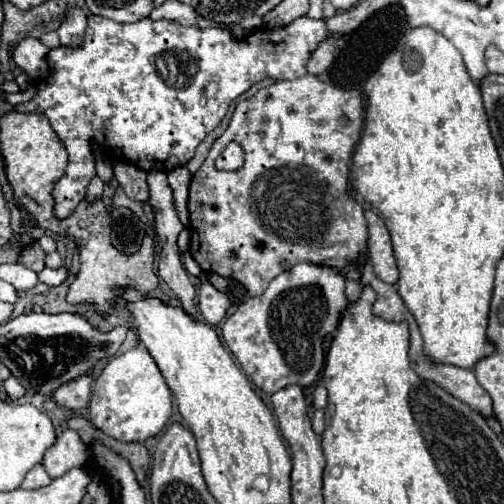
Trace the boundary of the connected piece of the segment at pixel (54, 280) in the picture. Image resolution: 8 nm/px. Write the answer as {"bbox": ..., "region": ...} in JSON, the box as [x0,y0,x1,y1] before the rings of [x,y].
{"bbox":[38,267,66,287],"region":[[[64,267],[54,269],[52,273],[46,273],[46,269],[42,269],[42,271],[38,273],[38,281],[44,283],[44,285],[50,285],[50,287],[56,287],[56,285],[64,283],[64,279],[66,279],[66,269],[64,269]]]}

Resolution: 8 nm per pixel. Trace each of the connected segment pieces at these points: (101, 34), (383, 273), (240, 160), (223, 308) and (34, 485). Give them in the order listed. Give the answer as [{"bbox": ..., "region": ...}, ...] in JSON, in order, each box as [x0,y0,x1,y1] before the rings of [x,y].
[{"bbox":[16,15,330,219],"region":[[[92,15],[88,19],[82,47],[52,49],[48,55],[48,63],[54,73],[38,81],[38,93],[34,95],[34,99],[16,105],[16,111],[44,113],[52,129],[58,133],[68,149],[70,161],[66,167],[66,175],[54,187],[56,217],[64,219],[76,209],[76,205],[86,195],[90,177],[96,175],[92,141],[102,147],[118,147],[126,155],[126,161],[144,171],[158,169],[168,173],[180,165],[186,165],[194,157],[200,141],[222,121],[230,101],[238,99],[240,93],[248,91],[254,83],[266,77],[280,81],[306,75],[306,57],[310,57],[320,41],[328,39],[328,35],[330,33],[324,19],[310,19],[306,15],[294,19],[294,23],[282,29],[256,27],[252,33],[246,35],[246,39],[234,39],[228,29],[220,27],[182,27],[180,23],[170,23],[168,19],[152,21],[150,17],[122,25],[112,19]]]},{"bbox":[366,209,398,283],"region":[[[370,209],[366,211],[366,221],[368,221],[368,253],[370,253],[370,261],[374,265],[374,271],[376,271],[378,279],[382,279],[386,283],[396,283],[398,267],[394,261],[388,229],[386,229],[384,221]]]},{"bbox":[216,143,244,171],"region":[[[228,143],[228,147],[222,151],[222,155],[216,159],[216,167],[224,171],[236,171],[244,165],[244,153],[238,143]]]},{"bbox":[199,272,230,325],"region":[[[203,272],[199,279],[200,291],[200,311],[202,311],[202,318],[210,325],[218,325],[222,321],[222,317],[226,315],[228,307],[230,307],[230,299],[226,293],[218,291],[216,287],[212,287],[212,283],[208,281],[207,275]]]},{"bbox":[22,465,52,489],"region":[[[36,465],[28,475],[26,479],[22,481],[22,489],[40,489],[44,485],[48,485],[52,479],[48,477],[48,473],[44,471],[42,465]]]}]

